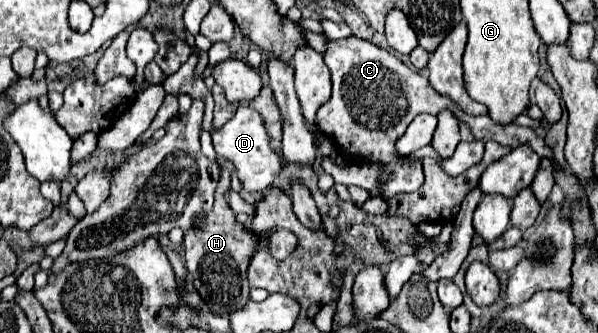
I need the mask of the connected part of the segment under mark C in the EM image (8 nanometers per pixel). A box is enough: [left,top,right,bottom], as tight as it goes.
[317,35,553,199]

